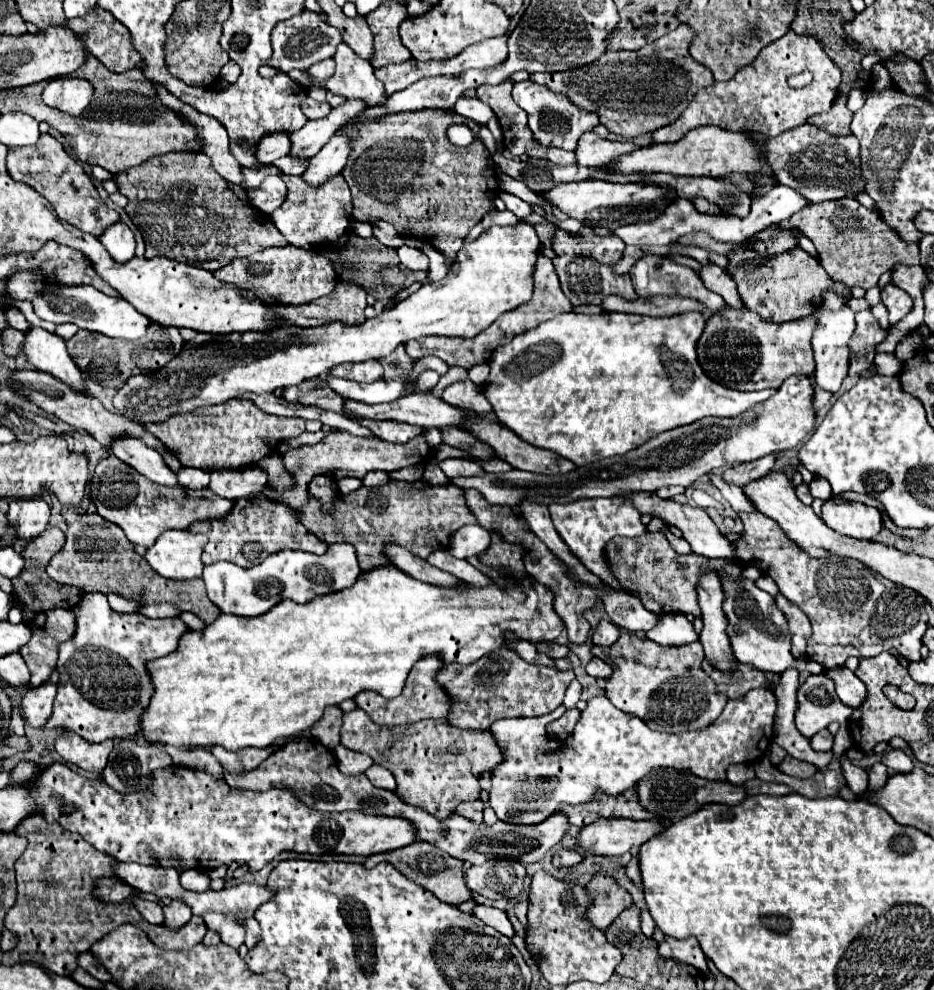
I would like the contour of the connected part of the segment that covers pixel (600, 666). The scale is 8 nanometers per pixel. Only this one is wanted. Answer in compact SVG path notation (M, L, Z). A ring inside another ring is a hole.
M593 658L589 664L587 664L587 674L589 676L593 676L593 678L607 678L609 674L611 674L611 668L603 662L603 660L599 660L599 658Z

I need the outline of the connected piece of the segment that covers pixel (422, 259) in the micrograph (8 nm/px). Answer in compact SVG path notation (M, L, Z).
M401 246L397 252L401 258L401 264L407 266L409 270L427 270L429 268L429 258L425 256L425 252L411 248L411 246Z

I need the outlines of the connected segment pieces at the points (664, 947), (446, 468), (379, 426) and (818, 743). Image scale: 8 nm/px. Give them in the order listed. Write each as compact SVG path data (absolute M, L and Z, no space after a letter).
M665 938L663 944L659 944L659 954L665 958L673 958L677 962L691 964L703 972L707 972L707 956L701 950L697 938L687 938L687 940L675 940L675 938Z
M447 458L447 460L439 462L439 468L447 474L447 478L481 476L481 472L483 472L481 464L477 464L475 460L469 460L469 458Z
M357 418L357 422L361 426L367 426L377 438L381 438L385 442L397 442L397 444L405 444L423 432L417 426L411 426L405 422L395 422L395 420L361 420L361 418Z
M827 728L821 730L821 732L817 732L817 734L811 738L811 746L813 746L815 750L821 750L821 752L831 750L831 748L833 748L833 734L831 734Z

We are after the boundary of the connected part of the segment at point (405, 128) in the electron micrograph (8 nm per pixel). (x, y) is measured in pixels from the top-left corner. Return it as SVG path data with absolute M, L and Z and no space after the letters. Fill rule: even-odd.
M437 108L389 114L357 124L351 132L353 152L341 172L353 194L353 218L359 222L375 222L385 218L395 224L403 238L425 240L445 256L455 258L461 248L459 240L467 236L465 232L479 224L485 214L495 210L493 202L499 192L497 168L481 140L469 148L449 144L445 132L455 122L467 124L475 134L481 126L455 110ZM439 190L449 194L447 208L439 208Z

